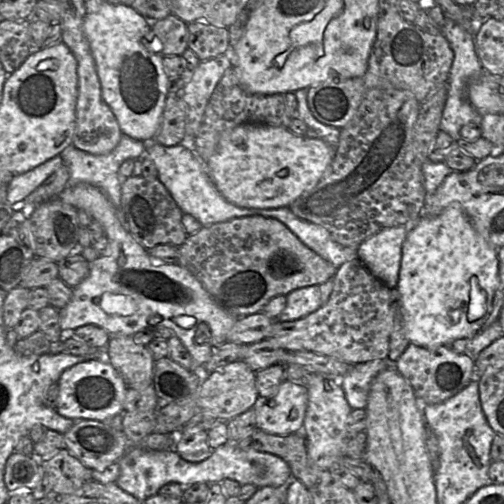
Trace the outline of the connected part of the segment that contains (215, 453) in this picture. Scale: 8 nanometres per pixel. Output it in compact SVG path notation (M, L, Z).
M229 442L214 449L207 459L199 463L183 460L174 449L152 451L131 446L118 460L118 464L120 473L117 485L141 502L156 495L159 489L168 483L178 483L185 488L197 483L213 484L223 480L235 480L241 486L252 484L257 488L285 488L292 479L290 467L282 458L266 452L243 450Z

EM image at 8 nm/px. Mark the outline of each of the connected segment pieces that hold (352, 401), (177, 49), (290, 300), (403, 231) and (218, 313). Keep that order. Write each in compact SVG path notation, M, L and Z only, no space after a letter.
M374 360L352 365L350 371L339 379L345 398L351 409L365 409L374 378L383 370L392 367L387 360Z
M173 13L163 19L151 22L155 36L161 42L163 56L182 55L188 48L189 32L187 23Z
M319 285L293 290L286 296L286 307L277 318L281 322L306 317L322 306Z
M416 221L379 231L360 244L357 258L389 289L396 288L402 256L402 245Z
M68 183L55 198L89 213L101 224L108 238L105 255L89 263L88 276L73 288L70 301L59 310L63 333L93 325L103 329L110 337L132 336L146 328L166 327L189 352L195 365L195 371L191 372L202 371L213 351L227 342L237 319L218 306L187 269L178 264L154 261L147 250L122 227L115 207L96 186Z

